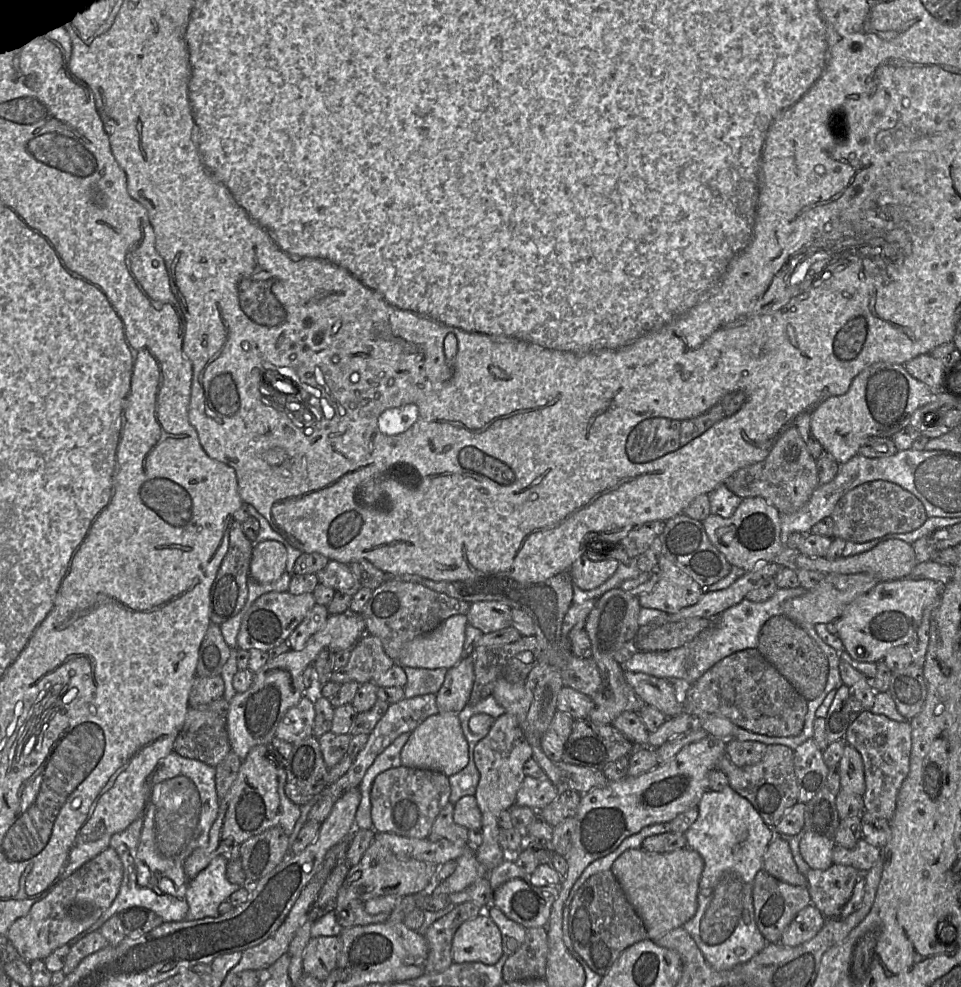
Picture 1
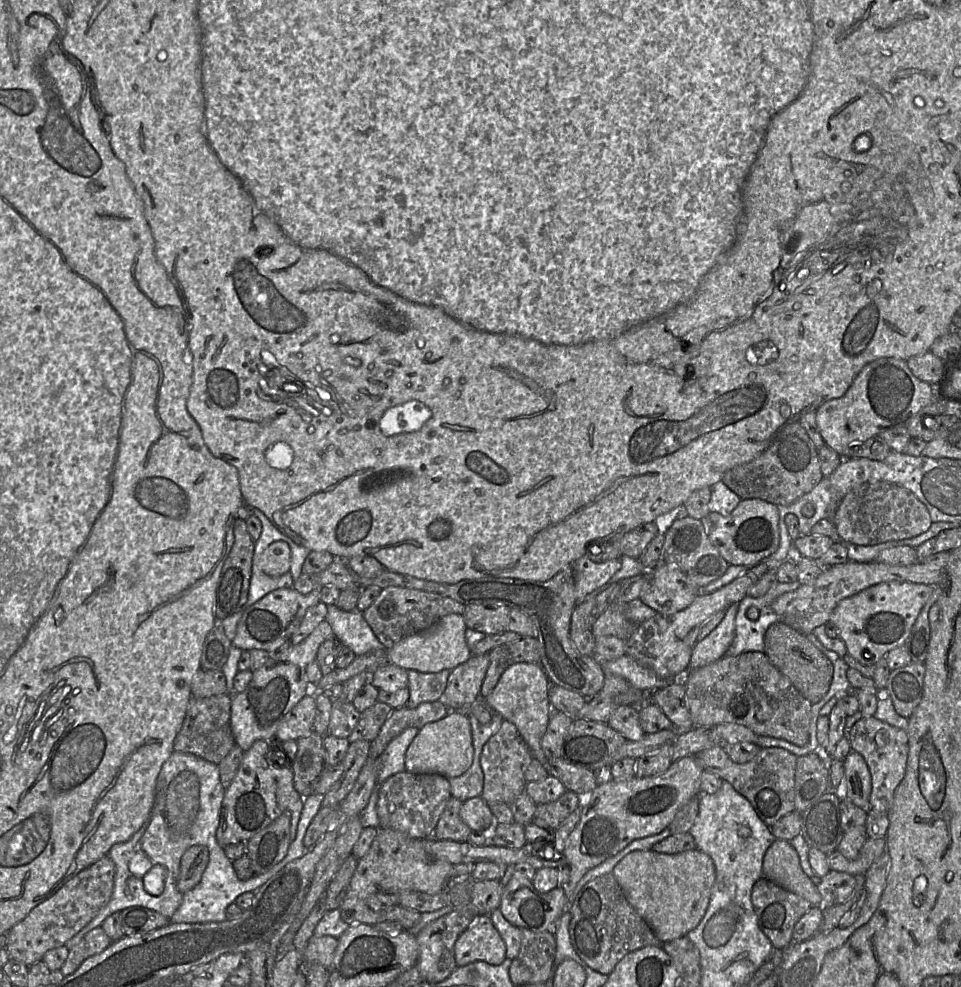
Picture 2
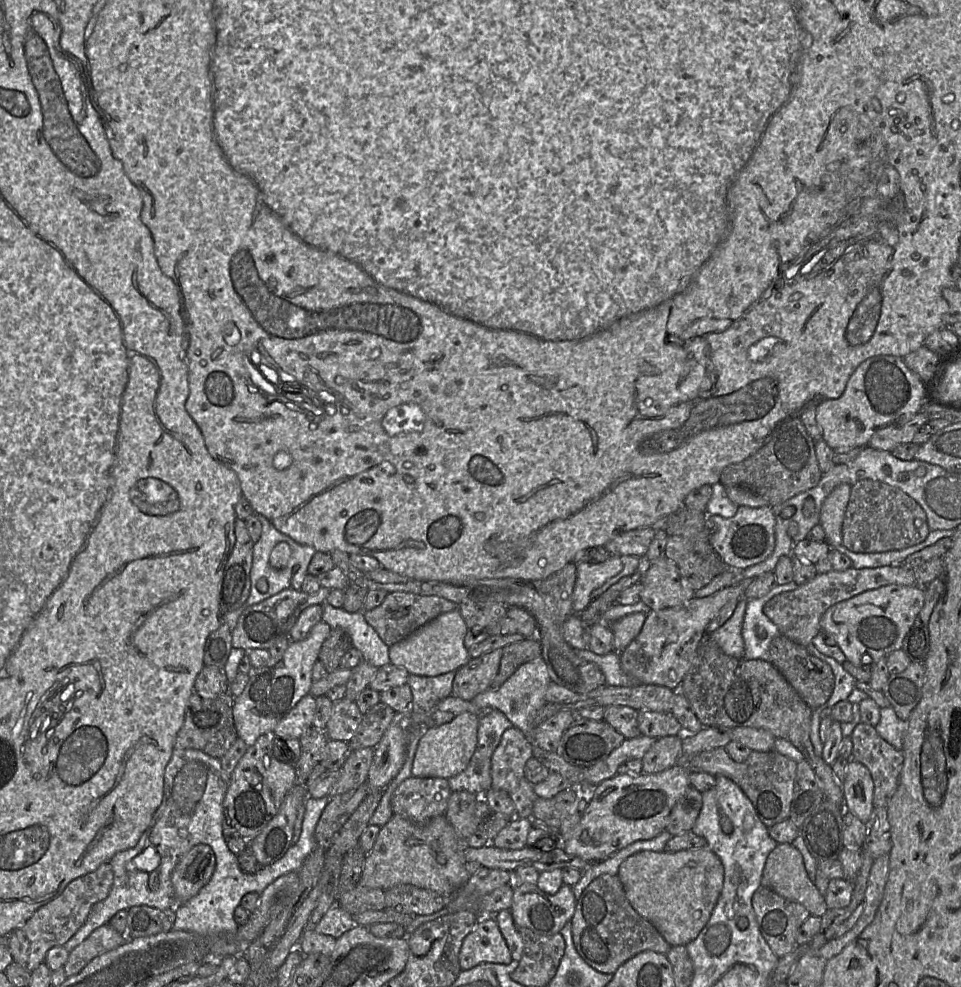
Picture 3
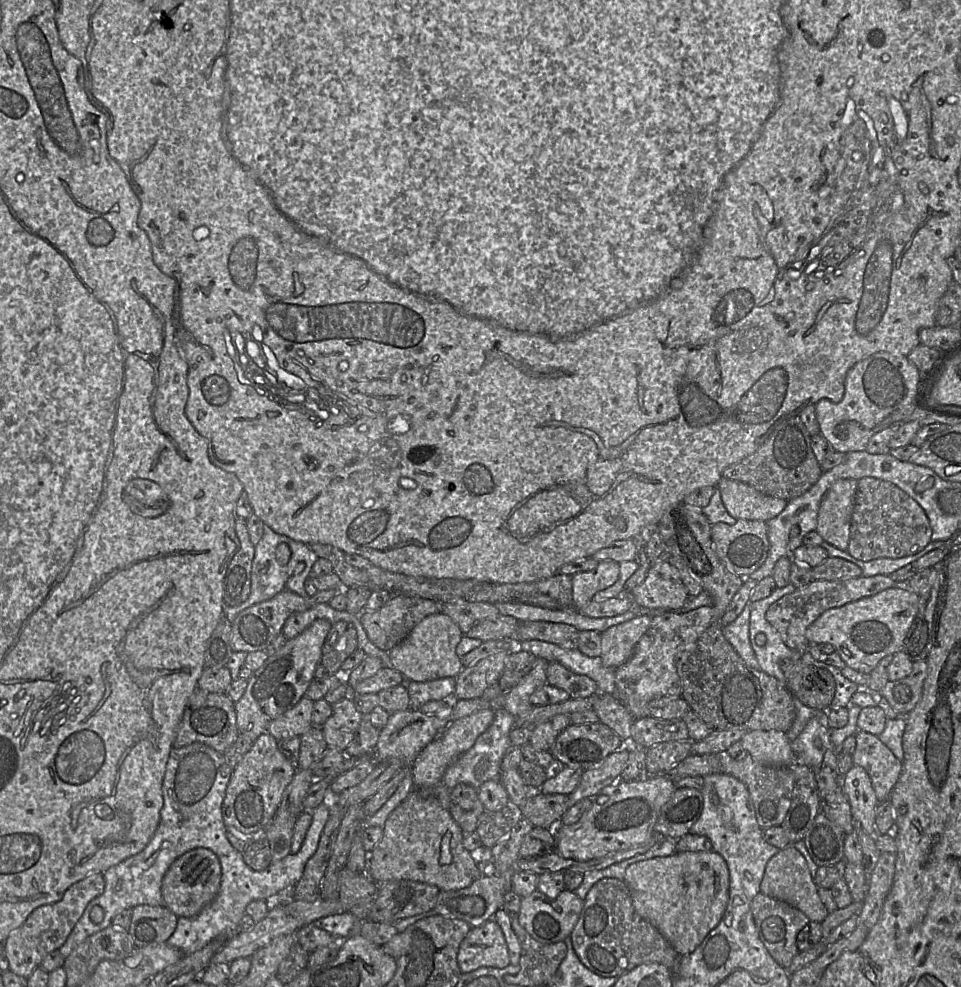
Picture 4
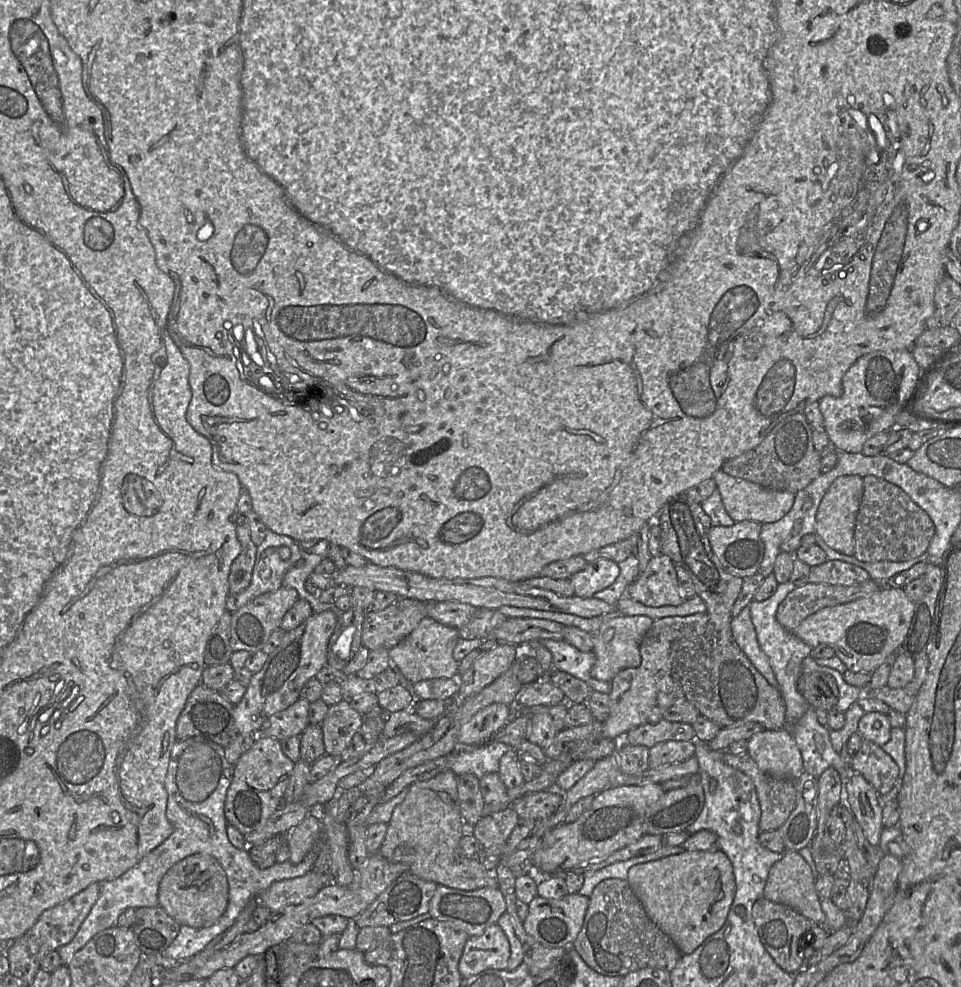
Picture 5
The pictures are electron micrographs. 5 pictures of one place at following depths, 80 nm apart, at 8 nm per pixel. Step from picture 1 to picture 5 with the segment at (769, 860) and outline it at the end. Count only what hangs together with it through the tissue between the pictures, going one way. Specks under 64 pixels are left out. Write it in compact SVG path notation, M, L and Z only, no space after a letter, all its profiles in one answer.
M786 850L782 858L771 866L764 887L764 897L772 902L791 907L816 925L825 926L826 916L815 889L815 879L810 866L797 851Z

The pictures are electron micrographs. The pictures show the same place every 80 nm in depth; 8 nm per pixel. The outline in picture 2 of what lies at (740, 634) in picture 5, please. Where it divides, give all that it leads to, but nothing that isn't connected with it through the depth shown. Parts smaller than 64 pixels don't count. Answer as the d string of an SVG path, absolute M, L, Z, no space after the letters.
M737 604L727 607L719 625L706 637L697 641L693 647L688 670L702 667L725 656L735 636L737 609Z

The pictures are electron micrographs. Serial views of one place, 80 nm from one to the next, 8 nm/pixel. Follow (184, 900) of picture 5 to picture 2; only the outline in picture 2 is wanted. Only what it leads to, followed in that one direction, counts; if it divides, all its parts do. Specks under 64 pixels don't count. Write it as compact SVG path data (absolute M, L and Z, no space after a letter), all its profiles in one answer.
M192 846L186 850L180 861L177 888L181 893L199 884L209 863L209 850L205 846Z

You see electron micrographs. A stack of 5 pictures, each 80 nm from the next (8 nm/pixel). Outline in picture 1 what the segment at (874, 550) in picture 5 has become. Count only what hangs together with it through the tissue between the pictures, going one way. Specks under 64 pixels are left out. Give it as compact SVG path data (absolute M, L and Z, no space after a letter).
M887 480L863 483L842 496L830 515L834 521L834 537L863 543L890 533L907 533L928 518L923 503L911 492Z

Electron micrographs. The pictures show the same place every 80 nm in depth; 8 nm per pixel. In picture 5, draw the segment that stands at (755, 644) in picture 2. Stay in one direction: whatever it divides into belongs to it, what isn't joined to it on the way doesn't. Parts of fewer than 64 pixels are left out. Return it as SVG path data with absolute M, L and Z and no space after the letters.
M791 581L778 584L776 592L771 597L764 601L752 600L749 604L751 621L755 627L760 648L769 658L785 702L785 720L788 729L797 723L809 707L827 712L833 709L846 712L853 703L859 701L866 690L849 685L842 673L827 666L819 666L818 672L802 672L802 661L811 654L813 648L793 632L785 630L776 619L779 604L795 588L796 585Z

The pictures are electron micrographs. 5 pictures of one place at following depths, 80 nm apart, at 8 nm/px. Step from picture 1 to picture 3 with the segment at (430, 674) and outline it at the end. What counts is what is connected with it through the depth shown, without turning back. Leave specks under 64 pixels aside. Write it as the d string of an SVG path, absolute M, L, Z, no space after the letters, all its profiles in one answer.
M453 671L431 677L409 674L407 685L412 692L409 711L415 725L429 725L436 704L451 696L454 675Z

